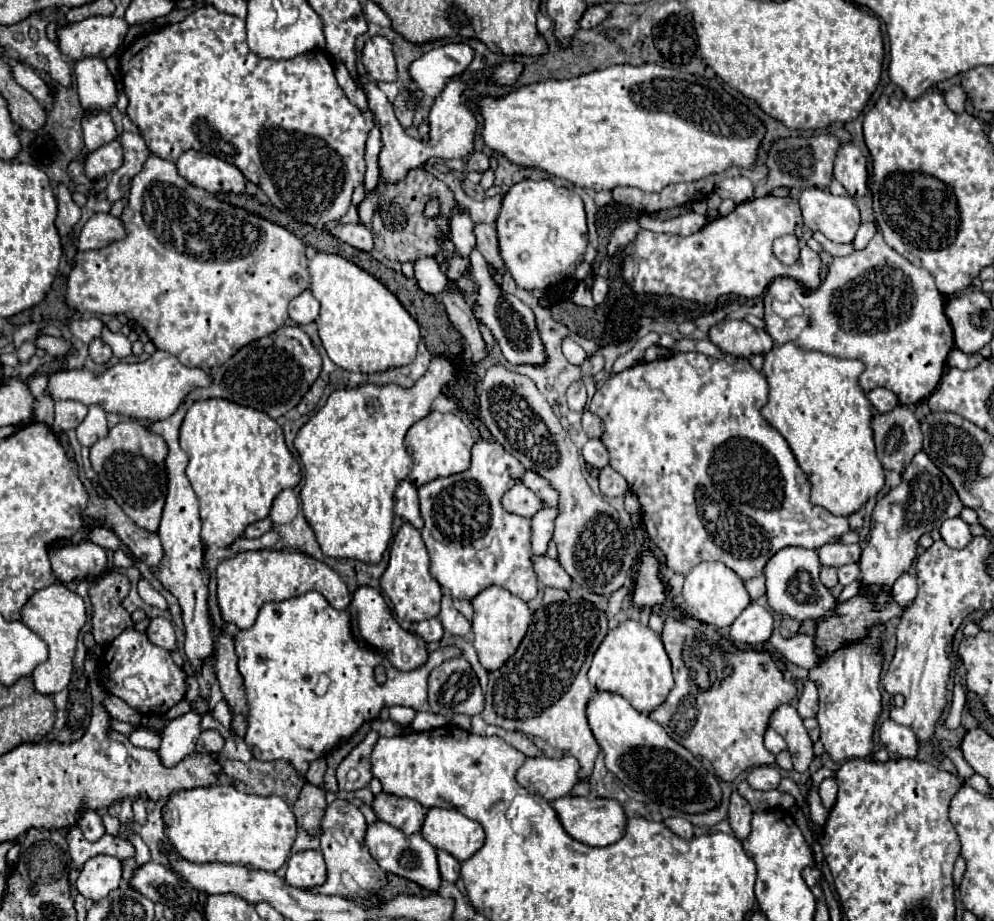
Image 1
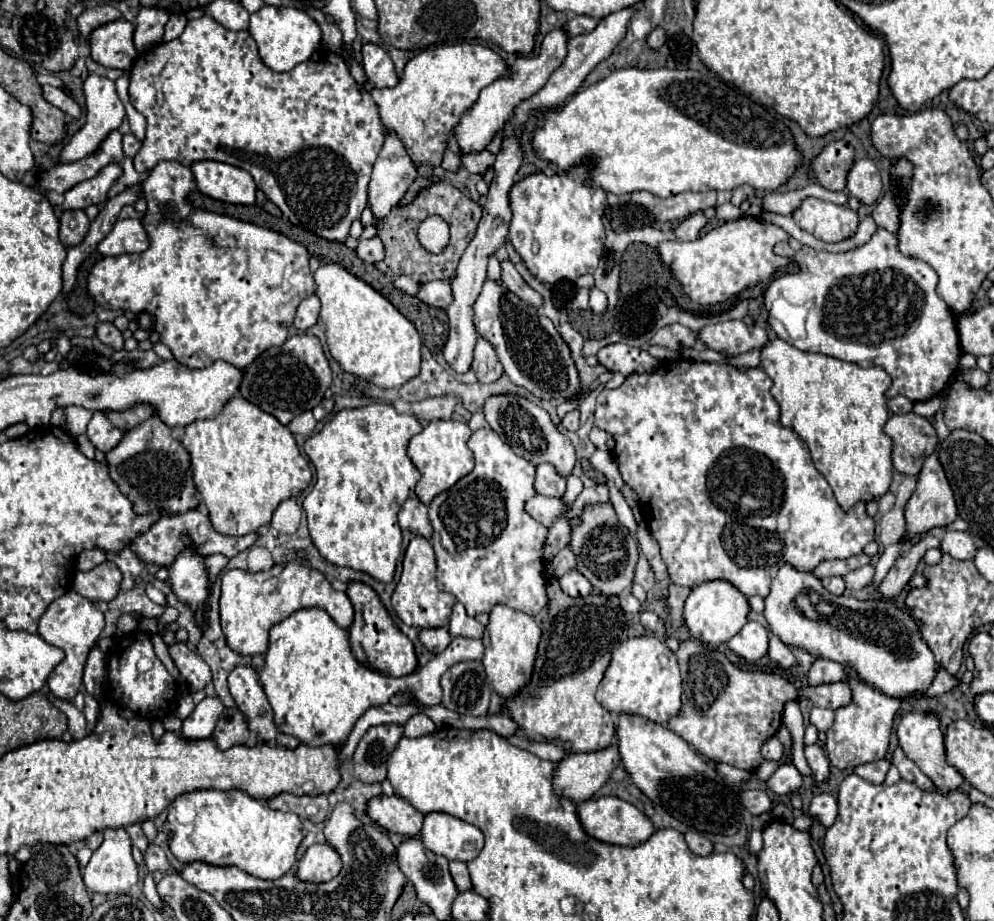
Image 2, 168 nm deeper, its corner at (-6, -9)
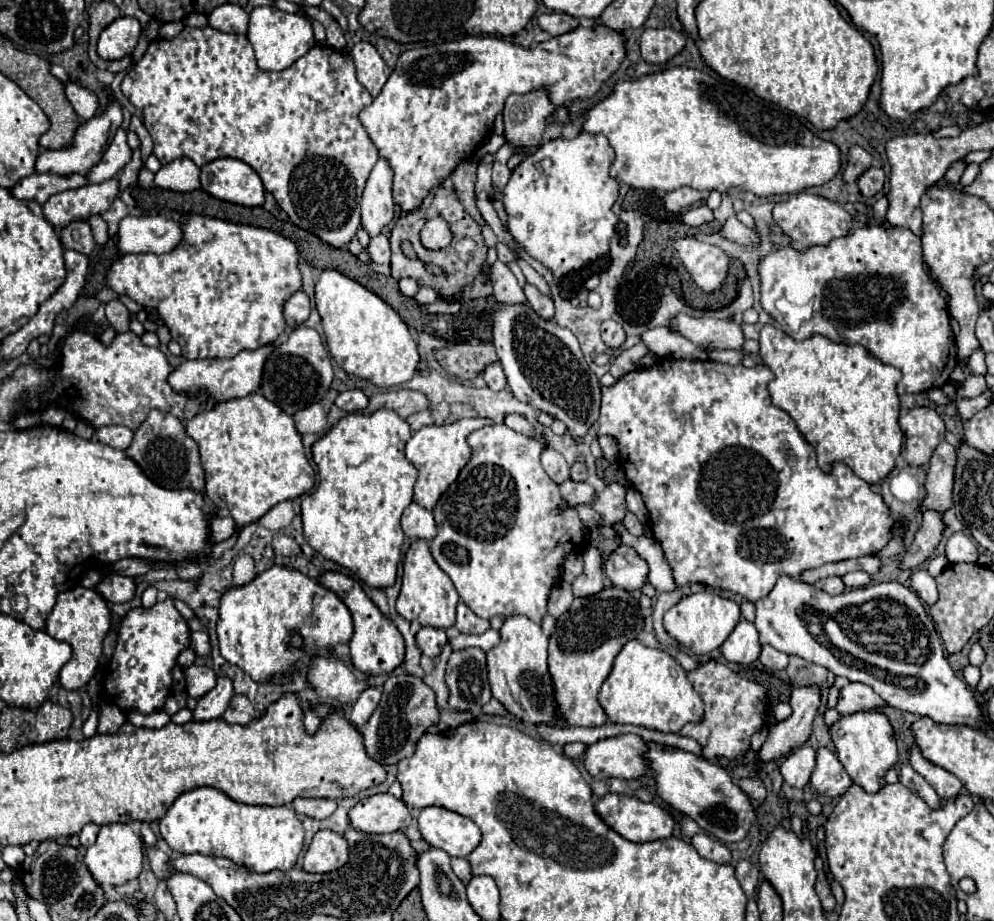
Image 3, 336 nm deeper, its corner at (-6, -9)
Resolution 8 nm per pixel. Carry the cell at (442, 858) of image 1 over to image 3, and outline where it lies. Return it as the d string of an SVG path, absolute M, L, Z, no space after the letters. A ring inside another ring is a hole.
M452 859L452 869L456 873L456 877L466 885L470 879L472 879L472 873L470 873L470 863L466 859Z

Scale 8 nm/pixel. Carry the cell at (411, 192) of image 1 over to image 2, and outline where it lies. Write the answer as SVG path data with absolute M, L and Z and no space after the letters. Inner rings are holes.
M434 183L426 189L422 189L412 203L408 203L406 207L394 207L384 219L376 221L378 237L382 239L384 249L386 249L384 263L390 267L390 271L394 275L408 275L418 283L428 283L434 279L452 281L452 277L456 277L456 265L458 265L464 249L468 247L468 241L476 233L480 213L482 213L480 205L476 201L472 201L470 197L466 197L460 189L452 187L450 183ZM430 215L440 215L450 225L450 243L440 255L428 253L420 245L418 235L416 235L418 225Z

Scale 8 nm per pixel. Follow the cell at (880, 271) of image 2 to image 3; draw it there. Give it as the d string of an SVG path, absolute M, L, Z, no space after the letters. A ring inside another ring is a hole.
M874 223L864 225L846 237L832 239L828 245L814 245L802 251L792 245L784 245L760 261L758 273L762 309L769 315L774 313L774 309L781 313L783 319L774 321L778 321L784 333L792 339L804 341L812 335L822 335L834 343L862 345L884 365L892 365L902 371L902 381L896 385L898 395L924 393L948 383L958 359L954 333L946 301L922 267L920 239L910 229L884 229Z

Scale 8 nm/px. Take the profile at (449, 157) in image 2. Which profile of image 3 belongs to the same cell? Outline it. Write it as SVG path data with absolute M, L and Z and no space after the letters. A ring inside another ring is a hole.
M464 159L450 175L450 179L454 181L456 187L456 195L462 201L462 205L466 207L466 211L476 219L476 223L482 223L482 215L476 209L476 201L474 201L474 183L476 183L476 161L468 161Z

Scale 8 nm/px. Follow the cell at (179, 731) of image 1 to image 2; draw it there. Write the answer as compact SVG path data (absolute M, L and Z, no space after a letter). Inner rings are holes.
M218 695L204 697L196 705L196 709L184 719L184 725L182 725L180 733L188 739L206 739L206 737L210 737L222 711L224 711L224 705L222 705Z

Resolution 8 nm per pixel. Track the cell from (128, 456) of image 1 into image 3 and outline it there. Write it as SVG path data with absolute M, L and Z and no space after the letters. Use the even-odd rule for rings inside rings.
M152 411L148 419L134 431L132 445L124 451L142 473L164 489L190 489L194 493L204 493L204 471L200 467L198 445L186 435L180 419L170 413Z

